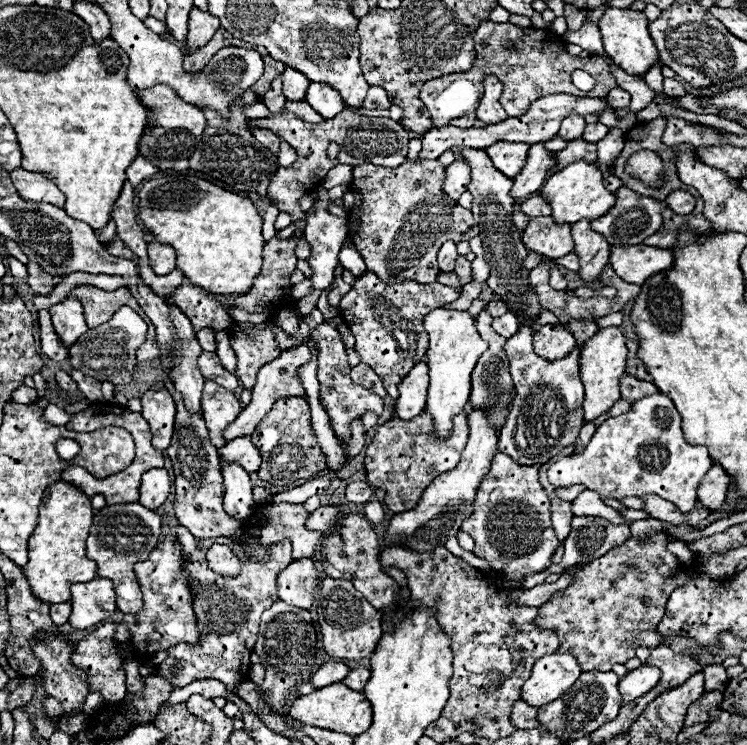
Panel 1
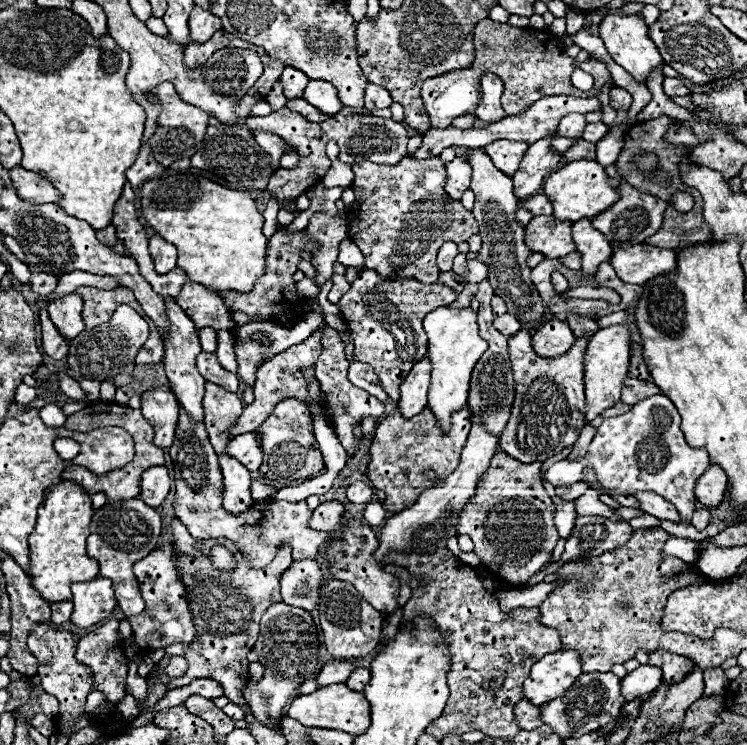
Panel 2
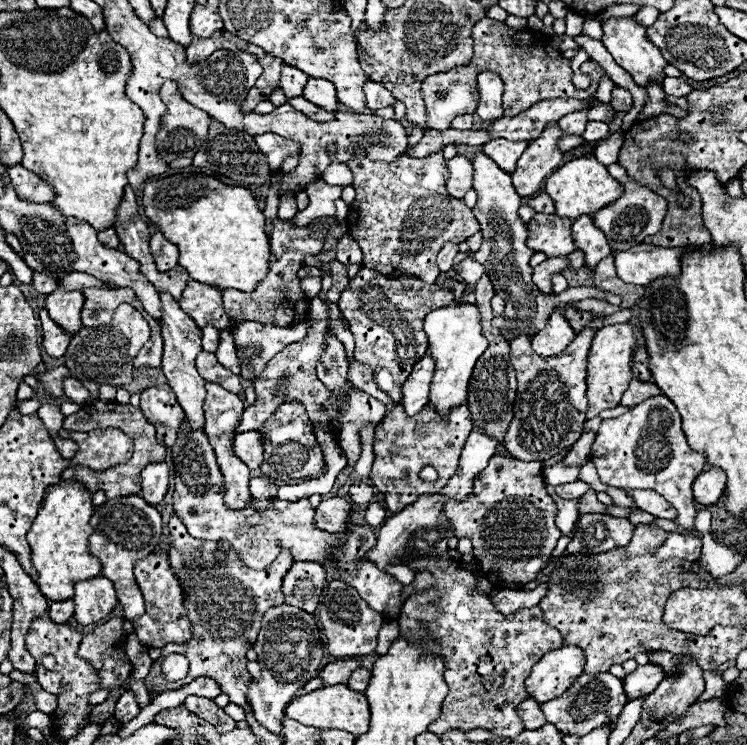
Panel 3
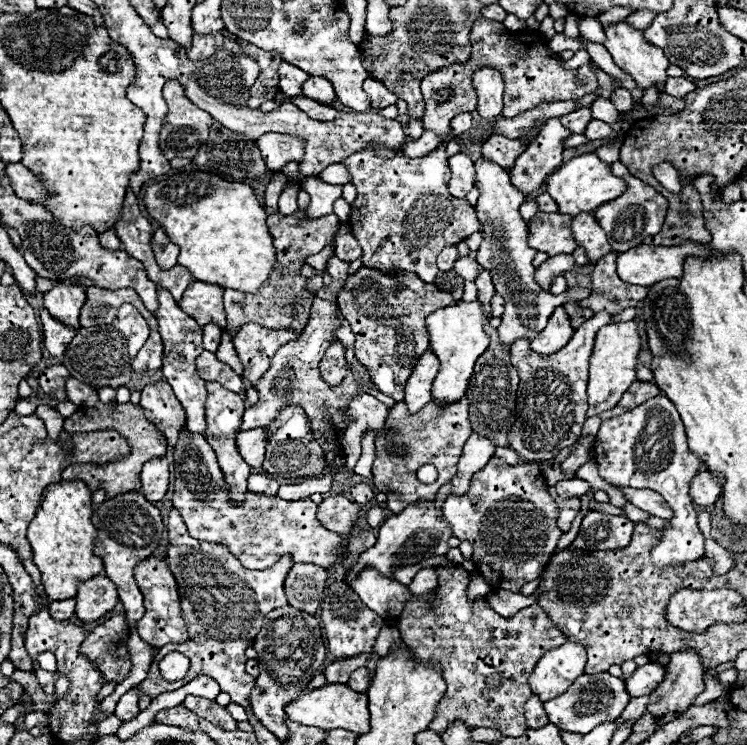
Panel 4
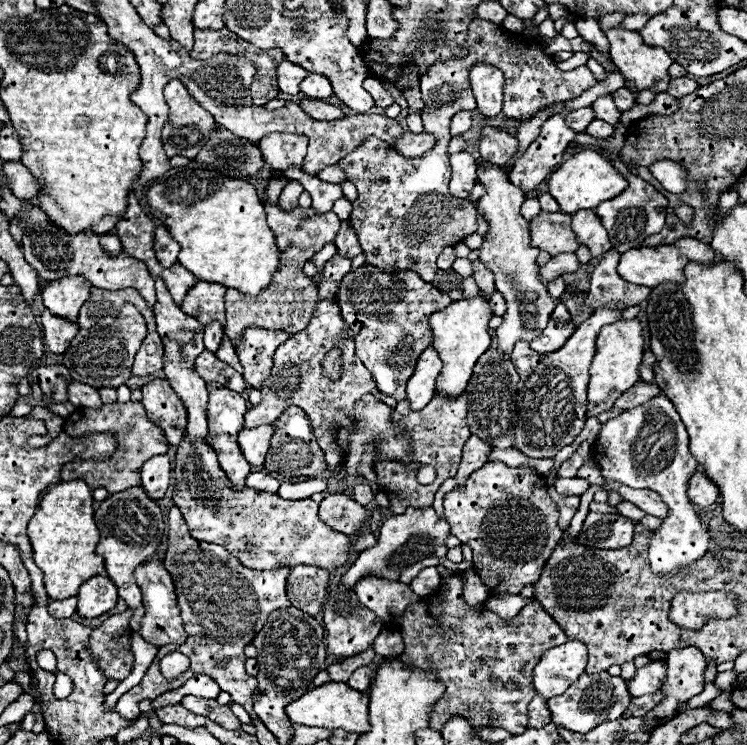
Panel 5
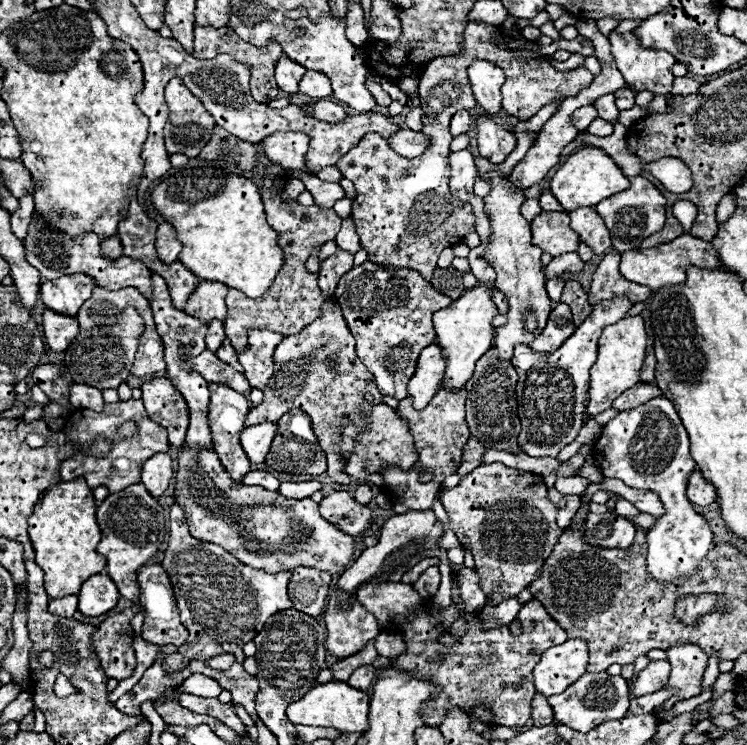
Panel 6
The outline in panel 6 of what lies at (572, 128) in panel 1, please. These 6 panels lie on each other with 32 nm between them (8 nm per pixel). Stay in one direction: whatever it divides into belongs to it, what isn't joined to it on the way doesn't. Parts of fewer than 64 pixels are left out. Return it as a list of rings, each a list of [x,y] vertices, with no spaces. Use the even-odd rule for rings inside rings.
[[[590,104],[590,106],[578,108],[578,110],[572,114],[572,124],[574,124],[574,128],[578,128],[580,132],[584,132],[594,118],[598,118],[598,112],[596,112],[596,108]]]

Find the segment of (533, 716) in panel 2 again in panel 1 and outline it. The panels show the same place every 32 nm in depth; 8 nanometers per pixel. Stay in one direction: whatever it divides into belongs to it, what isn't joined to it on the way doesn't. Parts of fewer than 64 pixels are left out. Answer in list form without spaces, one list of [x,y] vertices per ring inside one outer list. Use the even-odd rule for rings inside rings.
[[[518,700],[512,706],[512,724],[516,728],[536,728],[536,724],[540,724],[536,720],[536,708],[524,704],[522,700]]]

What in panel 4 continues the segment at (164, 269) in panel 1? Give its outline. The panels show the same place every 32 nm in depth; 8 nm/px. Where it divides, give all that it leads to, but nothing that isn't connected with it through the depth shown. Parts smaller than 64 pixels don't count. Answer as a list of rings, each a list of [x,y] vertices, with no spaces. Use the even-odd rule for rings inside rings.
[[[156,230],[152,236],[152,252],[156,256],[156,262],[162,270],[170,270],[176,266],[176,258],[178,258],[178,246],[174,242],[168,240],[168,236],[164,234],[164,230]]]

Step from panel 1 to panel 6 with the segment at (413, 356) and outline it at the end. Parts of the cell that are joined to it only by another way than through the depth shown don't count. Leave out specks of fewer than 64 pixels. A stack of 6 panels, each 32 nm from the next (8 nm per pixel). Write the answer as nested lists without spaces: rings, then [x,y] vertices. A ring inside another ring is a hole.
[[[364,262],[346,272],[338,282],[334,298],[342,308],[352,336],[356,338],[356,354],[374,374],[378,390],[384,396],[404,400],[420,352],[436,338],[432,314],[448,306],[452,298],[434,290],[432,284],[414,270],[388,270],[372,262]]]

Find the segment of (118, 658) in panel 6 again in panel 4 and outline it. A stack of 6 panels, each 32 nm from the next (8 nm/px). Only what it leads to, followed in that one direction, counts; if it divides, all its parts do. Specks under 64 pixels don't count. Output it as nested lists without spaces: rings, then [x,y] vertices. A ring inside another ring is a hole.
[[[114,616],[106,620],[102,626],[96,626],[80,646],[80,654],[84,654],[92,664],[100,670],[104,684],[120,684],[128,678],[132,662],[126,650],[128,628],[126,616]]]

